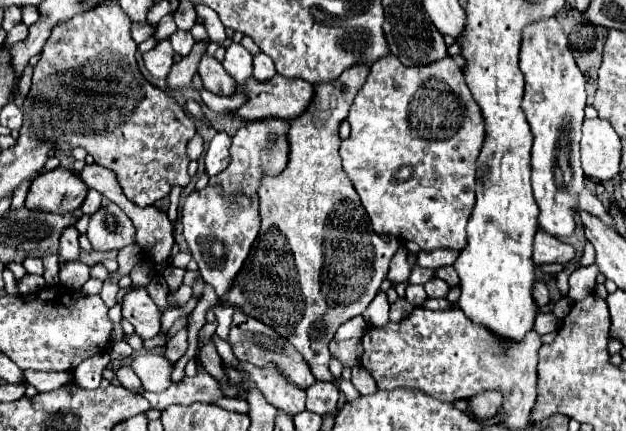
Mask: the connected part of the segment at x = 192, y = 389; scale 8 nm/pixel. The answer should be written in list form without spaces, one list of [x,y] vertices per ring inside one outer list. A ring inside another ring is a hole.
[[[197,365],[197,373],[193,377],[185,375],[183,381],[171,383],[171,387],[165,389],[163,393],[145,391],[143,397],[151,403],[151,407],[163,411],[173,403],[179,403],[179,405],[191,405],[195,401],[215,403],[217,399],[221,399],[225,395],[223,395],[221,383],[213,375],[209,375],[205,371],[205,367]]]

